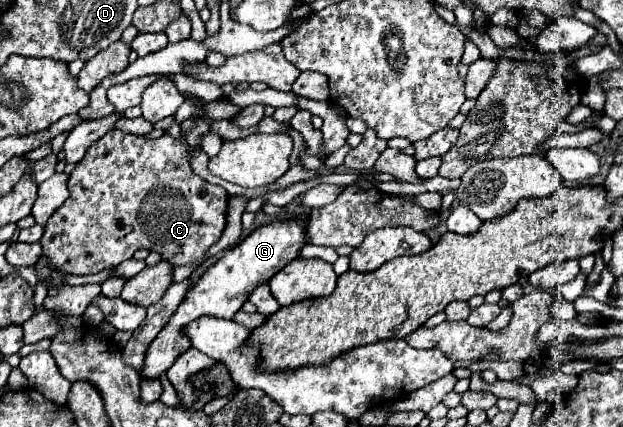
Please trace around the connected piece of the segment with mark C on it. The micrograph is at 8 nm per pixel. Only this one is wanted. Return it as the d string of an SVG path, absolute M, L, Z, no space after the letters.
M199 121L193 131L183 133L185 141L177 141L167 133L151 141L113 129L93 143L69 175L69 199L51 215L41 237L43 255L51 259L51 265L65 269L69 275L89 275L117 267L125 259L131 259L137 249L157 251L175 267L203 263L211 245L219 241L227 225L229 201L229 193L223 187L203 181L189 165L187 145L199 145L201 135L209 131L209 123L211 121Z

